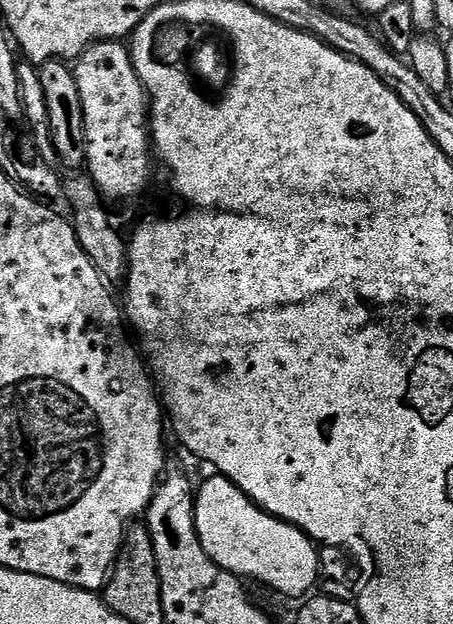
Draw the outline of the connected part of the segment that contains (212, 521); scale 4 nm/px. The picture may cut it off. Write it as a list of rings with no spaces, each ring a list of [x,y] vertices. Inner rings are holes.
[[[209,475],[195,492],[195,530],[211,562],[246,581],[258,580],[281,596],[308,597],[320,581],[318,545],[294,524],[264,512],[226,476]]]

